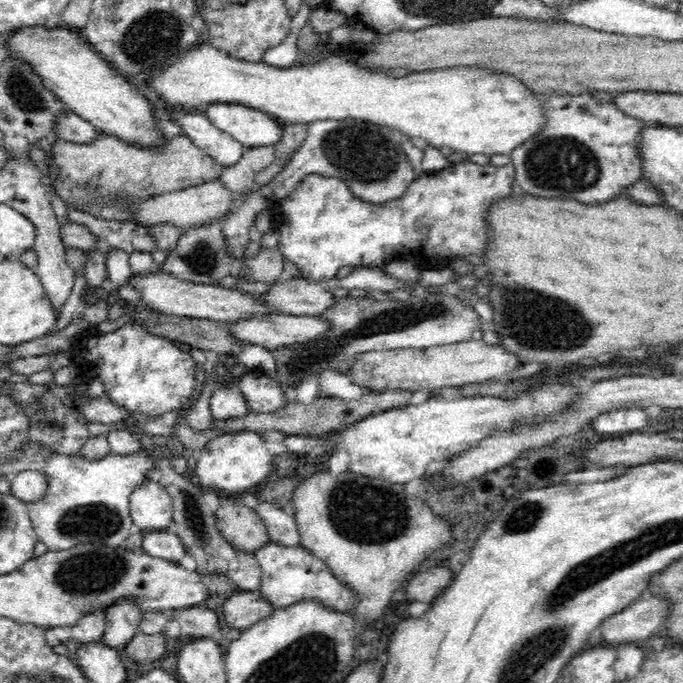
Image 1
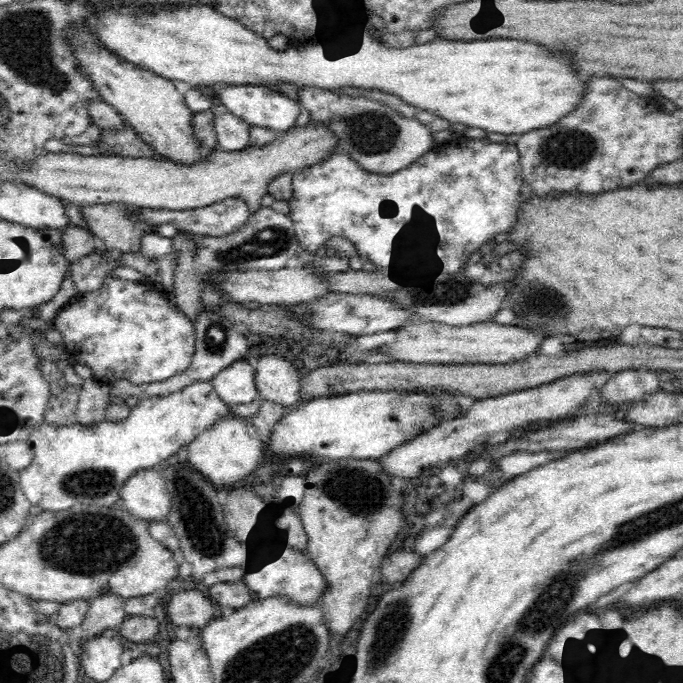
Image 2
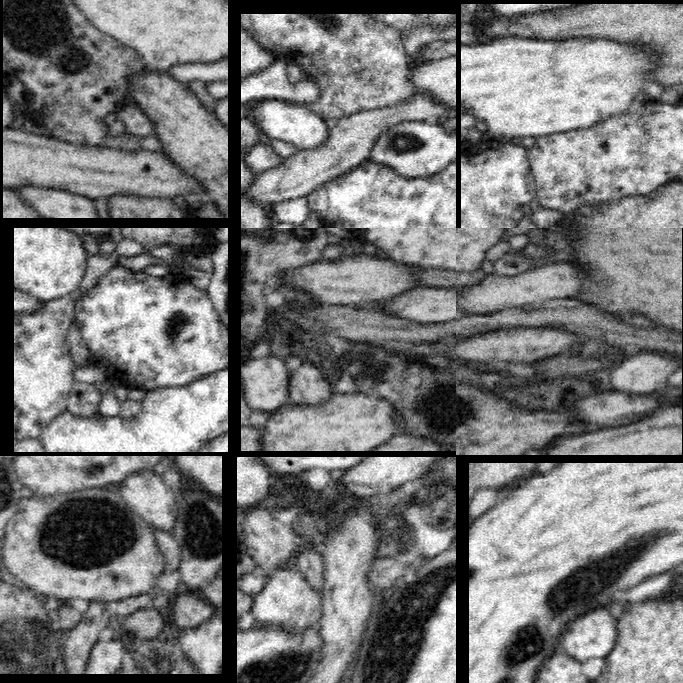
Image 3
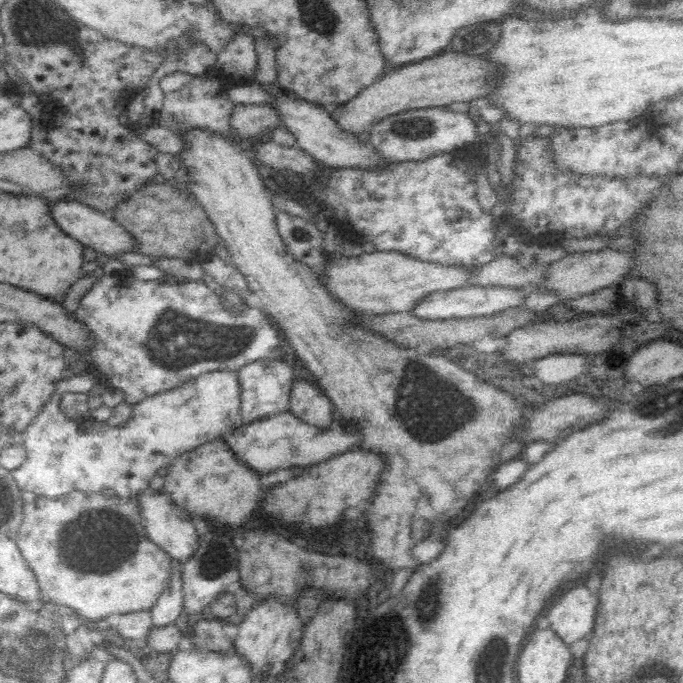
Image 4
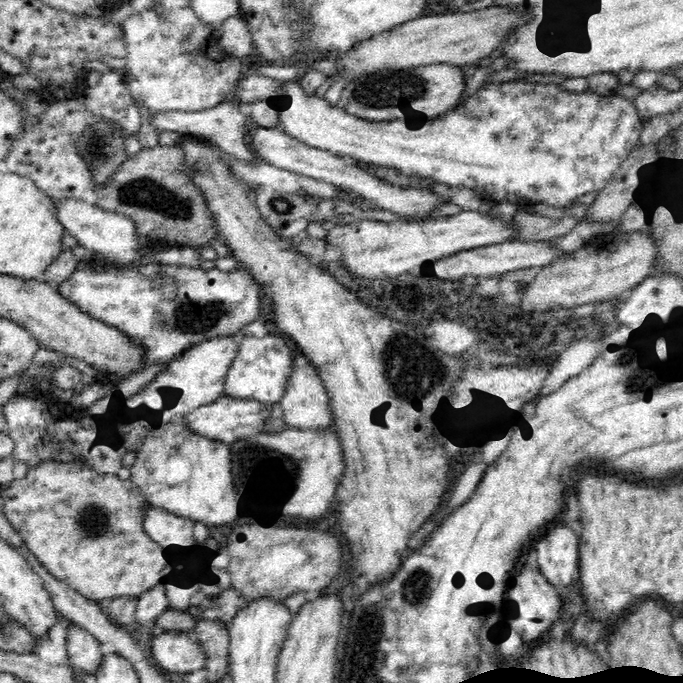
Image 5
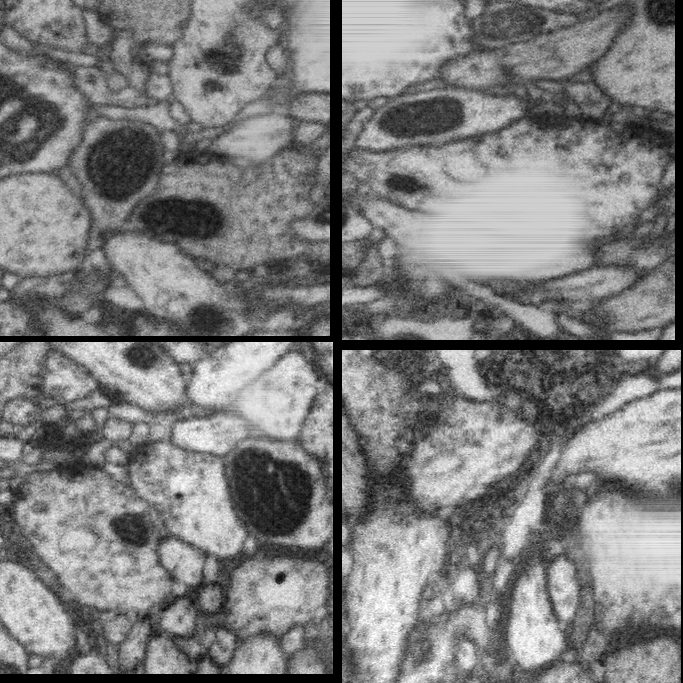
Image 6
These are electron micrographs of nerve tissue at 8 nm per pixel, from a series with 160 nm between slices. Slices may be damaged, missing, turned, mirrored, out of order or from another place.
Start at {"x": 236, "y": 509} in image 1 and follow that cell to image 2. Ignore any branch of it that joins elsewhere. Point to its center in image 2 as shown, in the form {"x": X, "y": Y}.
{"x": 246, "y": 516}

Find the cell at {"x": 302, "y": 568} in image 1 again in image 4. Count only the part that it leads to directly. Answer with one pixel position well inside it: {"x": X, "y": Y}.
{"x": 269, "y": 635}

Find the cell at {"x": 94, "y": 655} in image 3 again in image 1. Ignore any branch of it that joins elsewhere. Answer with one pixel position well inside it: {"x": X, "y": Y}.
{"x": 99, "y": 663}

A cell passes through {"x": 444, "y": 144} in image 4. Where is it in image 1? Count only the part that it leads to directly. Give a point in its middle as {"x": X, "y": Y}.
{"x": 372, "y": 162}

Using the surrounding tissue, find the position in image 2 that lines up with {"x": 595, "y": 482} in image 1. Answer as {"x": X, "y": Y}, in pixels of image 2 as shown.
{"x": 585, "y": 465}

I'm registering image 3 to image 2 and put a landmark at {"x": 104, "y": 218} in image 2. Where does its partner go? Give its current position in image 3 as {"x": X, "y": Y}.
{"x": 107, "y": 207}

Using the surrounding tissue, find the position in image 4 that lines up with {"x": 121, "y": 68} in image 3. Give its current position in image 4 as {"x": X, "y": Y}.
{"x": 118, "y": 79}

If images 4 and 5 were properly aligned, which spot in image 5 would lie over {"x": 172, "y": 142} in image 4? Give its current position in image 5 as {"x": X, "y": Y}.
{"x": 139, "y": 121}

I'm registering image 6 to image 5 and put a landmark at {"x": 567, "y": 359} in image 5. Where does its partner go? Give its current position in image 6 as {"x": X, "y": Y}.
{"x": 586, "y": 409}

